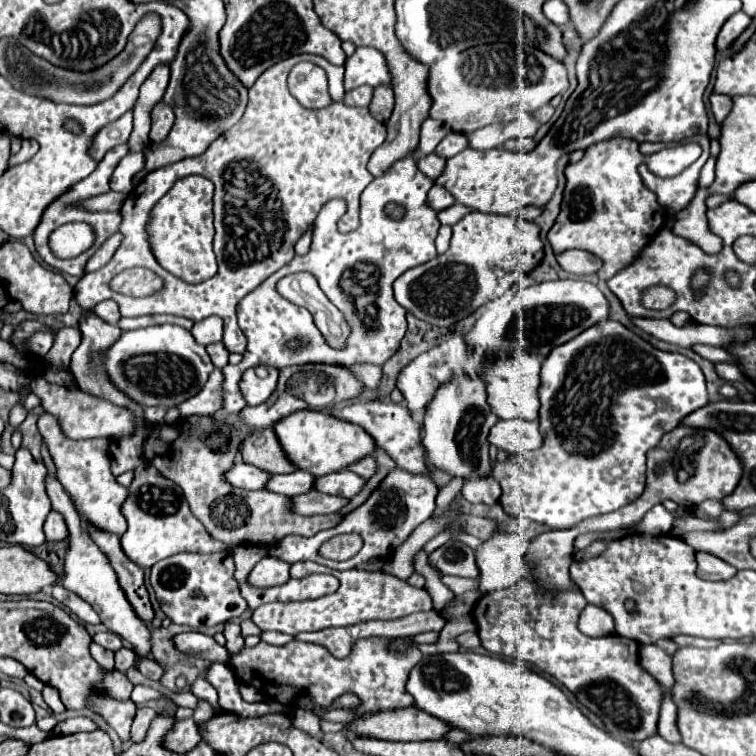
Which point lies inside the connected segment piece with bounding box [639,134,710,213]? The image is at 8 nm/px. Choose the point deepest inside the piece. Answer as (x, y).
(674, 193)

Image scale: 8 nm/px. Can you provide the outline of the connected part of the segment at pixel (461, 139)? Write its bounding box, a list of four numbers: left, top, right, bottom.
[435,131,467,159]

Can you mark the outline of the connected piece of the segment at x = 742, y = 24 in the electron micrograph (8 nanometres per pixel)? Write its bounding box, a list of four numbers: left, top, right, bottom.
[715,11,751,49]

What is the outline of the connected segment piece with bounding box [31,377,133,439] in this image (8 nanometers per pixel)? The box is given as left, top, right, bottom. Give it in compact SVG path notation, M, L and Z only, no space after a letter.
M35 379L31 383L31 391L41 399L41 407L45 413L51 413L57 417L59 427L63 429L65 437L71 439L95 439L95 437L119 437L133 431L133 413L129 409L117 407L109 401L95 399L81 389L69 391L61 385L51 385L45 379Z

